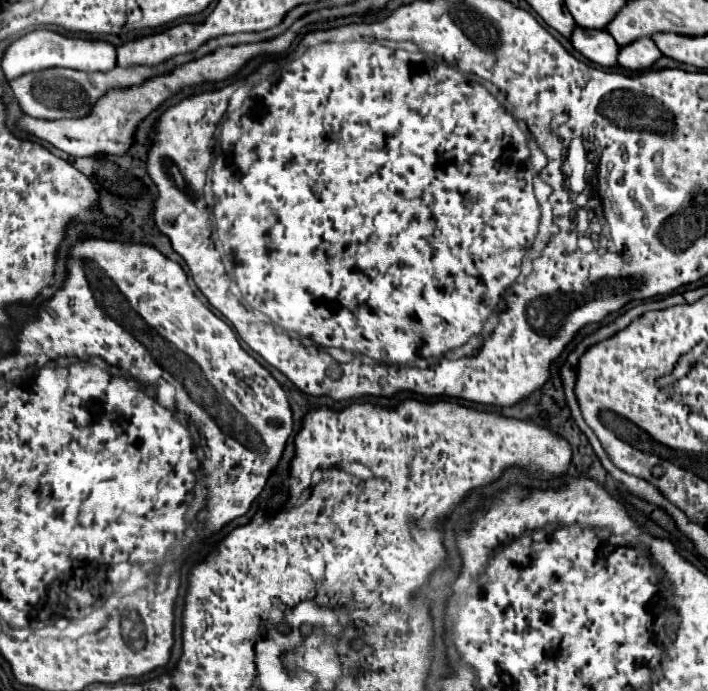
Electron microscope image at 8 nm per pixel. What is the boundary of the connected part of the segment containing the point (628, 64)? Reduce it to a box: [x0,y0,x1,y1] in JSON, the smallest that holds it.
[618,38,660,70]

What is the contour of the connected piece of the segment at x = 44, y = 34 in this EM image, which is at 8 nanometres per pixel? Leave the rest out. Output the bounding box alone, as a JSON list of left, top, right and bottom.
[2,30,116,80]

